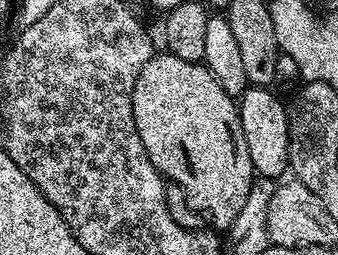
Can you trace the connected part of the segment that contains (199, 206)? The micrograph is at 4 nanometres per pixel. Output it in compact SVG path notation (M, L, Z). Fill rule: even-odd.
M158 51L148 59L148 63L144 63L144 67L140 67L140 75L136 75L136 83L132 87L132 115L136 119L140 143L144 143L148 159L152 159L163 178L184 187L188 203L203 222L211 221L206 223L218 231L229 230L236 215L240 215L256 180L235 98L225 93L224 87L204 64L186 62L167 51Z

